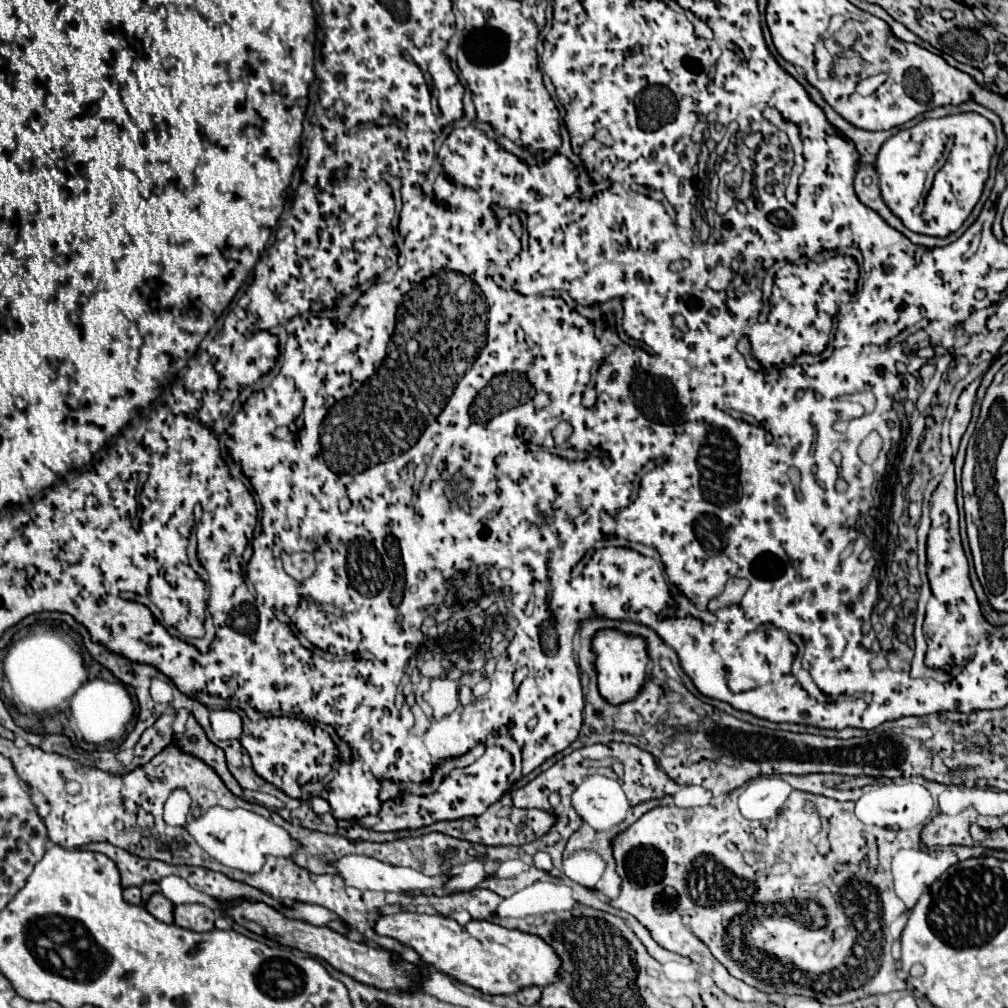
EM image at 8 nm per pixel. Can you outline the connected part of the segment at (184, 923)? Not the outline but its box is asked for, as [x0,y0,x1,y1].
[173,903,215,931]

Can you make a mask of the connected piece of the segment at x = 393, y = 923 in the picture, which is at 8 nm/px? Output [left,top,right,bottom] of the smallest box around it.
[375,911,559,995]

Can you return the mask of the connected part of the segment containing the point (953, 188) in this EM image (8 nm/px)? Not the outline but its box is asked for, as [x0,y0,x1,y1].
[875,113,995,237]

